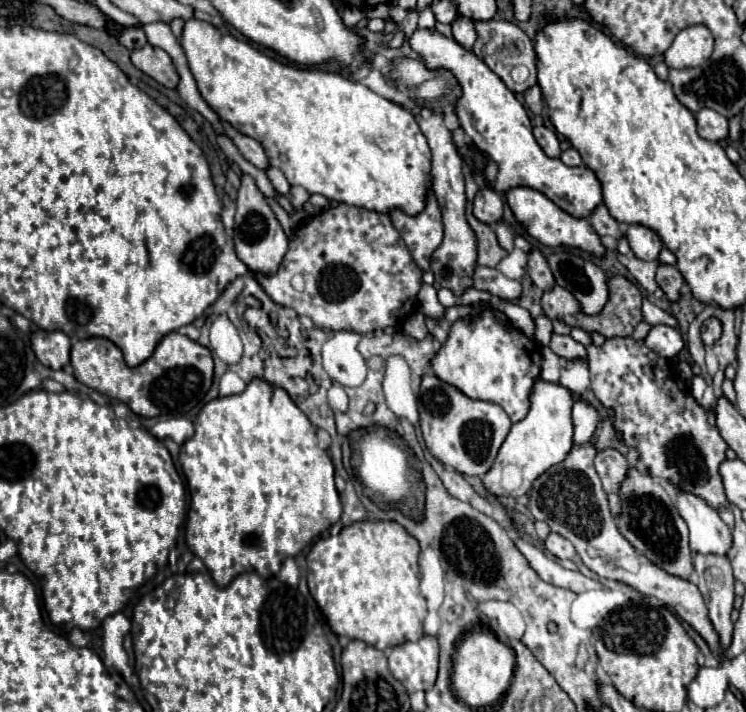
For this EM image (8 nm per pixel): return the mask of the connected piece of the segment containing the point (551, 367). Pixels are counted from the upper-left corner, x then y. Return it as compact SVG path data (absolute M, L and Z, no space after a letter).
M542 347L542 373L540 377L550 383L558 383L560 377L560 363L558 355L550 347Z

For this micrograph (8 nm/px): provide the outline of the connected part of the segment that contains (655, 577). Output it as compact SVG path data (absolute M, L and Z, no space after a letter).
M592 441L574 445L562 463L556 463L556 467L550 467L532 485L530 501L528 501L530 513L534 515L534 519L548 523L554 533L560 533L562 537L566 537L576 547L580 559L584 561L588 569L592 569L604 579L626 583L644 595L656 597L668 609L676 611L678 617L690 623L690 627L706 639L712 651L718 651L720 641L708 619L708 609L704 605L704 599L698 587L692 581L676 579L676 575L668 575L668 571L664 571L662 567L648 563L648 559L644 559L644 555L640 555L620 535L608 507L608 497L594 469L594 457L596 457L596 447L592 445Z

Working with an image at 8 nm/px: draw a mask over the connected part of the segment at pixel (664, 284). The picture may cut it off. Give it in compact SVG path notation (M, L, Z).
M660 263L658 271L656 271L656 283L660 285L660 289L666 293L666 297L670 301L676 301L680 297L680 289L684 285L684 277L680 275L680 271L674 265Z

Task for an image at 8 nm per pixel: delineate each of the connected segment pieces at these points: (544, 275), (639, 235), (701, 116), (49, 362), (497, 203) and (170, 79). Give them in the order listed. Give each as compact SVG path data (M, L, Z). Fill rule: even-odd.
M532 249L528 255L528 275L530 279L534 281L534 285L542 291L548 291L554 287L554 277L552 277L552 271L548 267L548 261L546 257L538 251L538 249Z
M630 225L626 231L626 237L628 237L630 249L634 251L634 255L638 259L644 259L644 261L658 259L658 253L662 249L662 241L652 229L648 229L644 225Z
M702 107L694 113L698 135L708 141L722 141L728 137L728 119L708 107Z
M42 331L32 333L32 349L38 361L50 369L62 369L70 363L70 337L62 331Z
M484 187L476 193L476 199L474 199L474 217L480 219L482 223L498 223L502 219L502 199L500 195L490 189L490 187Z
M146 45L142 49L134 49L132 51L132 63L164 87L174 89L180 81L180 75L174 67L174 61L164 49L158 49L152 45Z

